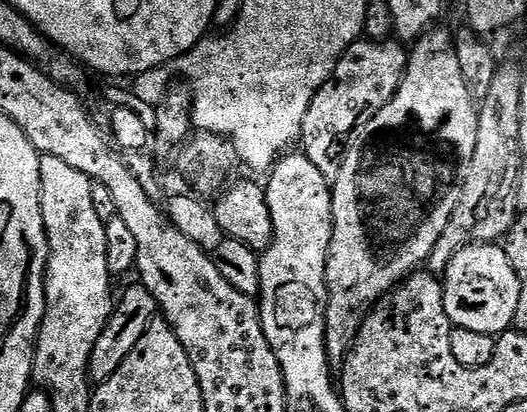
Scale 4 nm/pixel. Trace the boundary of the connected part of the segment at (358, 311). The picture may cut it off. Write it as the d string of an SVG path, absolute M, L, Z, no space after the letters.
M429 29L420 35L411 47L408 55L408 67L404 73L402 84L398 92L368 122L363 123L353 133L347 150L340 160L340 170L337 172L332 187L332 235L330 236L330 248L328 249L328 259L326 260L326 284L328 285L328 311L324 319L326 320L325 344L328 346L328 356L333 363L343 363L352 341L356 339L356 333L360 330L360 323L364 321L365 311L370 304L380 301L384 295L391 292L395 286L400 285L410 274L417 273L427 263L430 252L434 244L438 244L438 236L442 236L442 231L450 220L454 208L460 199L460 189L464 183L464 170L470 164L470 159L474 156L474 144L478 144L478 120L480 111L477 99L472 97L470 88L466 88L466 80L462 80L462 67L458 64L458 52L456 43L451 33L444 30Z

